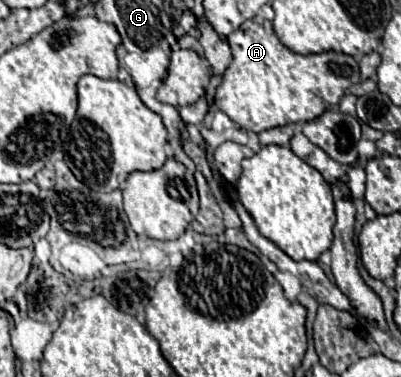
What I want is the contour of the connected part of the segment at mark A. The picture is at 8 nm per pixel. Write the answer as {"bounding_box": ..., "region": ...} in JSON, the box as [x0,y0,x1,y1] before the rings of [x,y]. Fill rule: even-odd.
{"bounding_box":[214,17,360,133],"region":[[[264,17],[246,19],[246,23],[238,27],[238,31],[228,35],[228,43],[232,49],[232,63],[226,67],[222,75],[222,83],[216,87],[214,107],[224,111],[244,131],[260,133],[264,129],[272,129],[280,125],[312,121],[322,111],[336,107],[344,91],[360,81],[360,69],[354,57],[334,51],[318,53],[318,55],[298,55],[280,43],[280,39],[272,29],[272,23]]]}

